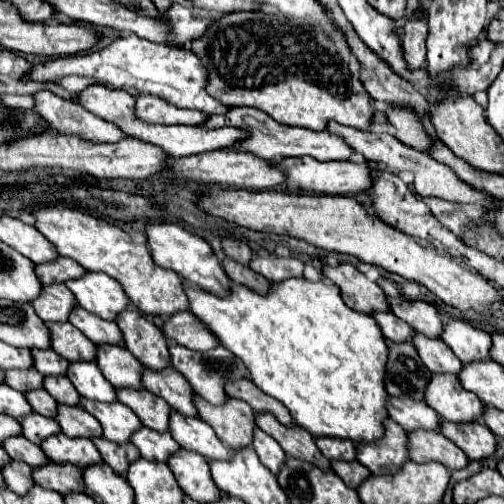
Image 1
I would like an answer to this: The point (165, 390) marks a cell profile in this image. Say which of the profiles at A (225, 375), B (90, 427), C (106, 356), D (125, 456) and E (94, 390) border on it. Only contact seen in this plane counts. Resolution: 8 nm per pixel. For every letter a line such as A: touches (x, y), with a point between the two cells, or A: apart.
A: touches (185, 378)
B: apart
C: touches (141, 378)
D: apart
E: apart

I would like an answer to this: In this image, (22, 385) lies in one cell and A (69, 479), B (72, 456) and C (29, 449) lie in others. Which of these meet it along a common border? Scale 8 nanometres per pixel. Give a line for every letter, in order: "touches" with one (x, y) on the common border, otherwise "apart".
A: apart
B: apart
C: apart

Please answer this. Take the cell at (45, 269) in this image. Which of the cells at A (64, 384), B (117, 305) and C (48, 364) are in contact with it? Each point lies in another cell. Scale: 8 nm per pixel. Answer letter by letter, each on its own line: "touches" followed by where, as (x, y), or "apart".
A: apart
B: touches (76, 278)
C: apart

